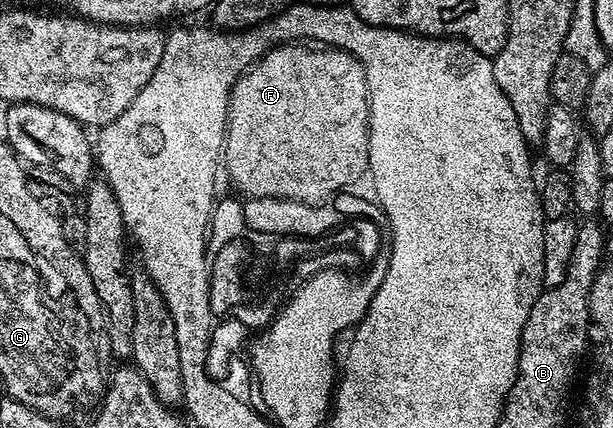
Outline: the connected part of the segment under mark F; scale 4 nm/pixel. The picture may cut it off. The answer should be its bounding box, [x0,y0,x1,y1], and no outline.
[223,42,369,205]

